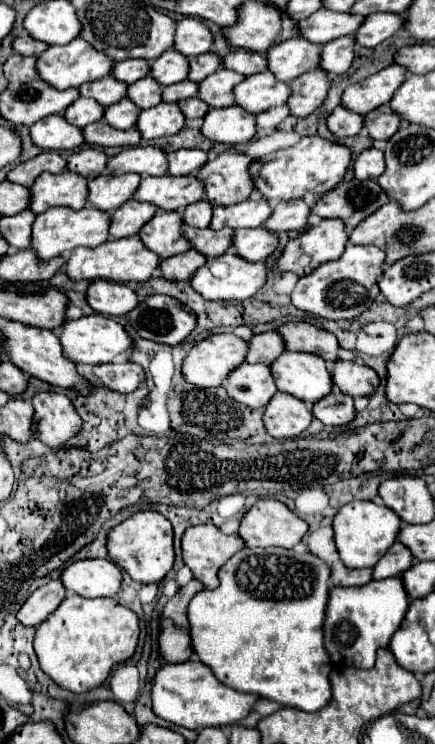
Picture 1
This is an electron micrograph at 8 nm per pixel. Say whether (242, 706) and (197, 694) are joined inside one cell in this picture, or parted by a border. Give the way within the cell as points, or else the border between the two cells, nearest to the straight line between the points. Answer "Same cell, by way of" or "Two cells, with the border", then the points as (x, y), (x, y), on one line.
Same cell, by way of (210, 696)

